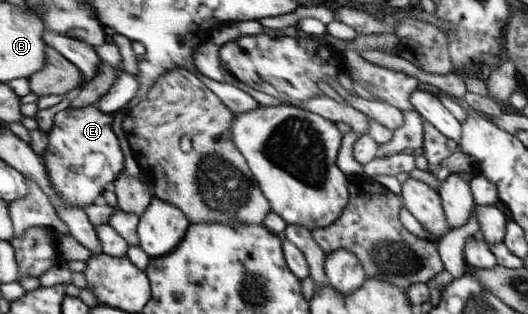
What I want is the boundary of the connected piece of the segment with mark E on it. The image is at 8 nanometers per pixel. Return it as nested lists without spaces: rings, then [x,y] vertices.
[[[95,105],[79,109],[70,106],[55,116],[44,162],[52,186],[66,204],[83,209],[94,205],[94,200],[106,192],[106,186],[114,184],[124,172],[121,139],[114,130],[117,119],[114,113],[105,113]]]

